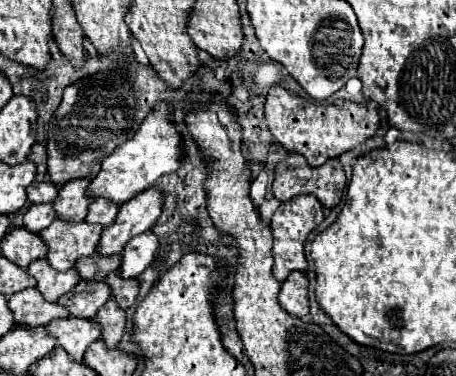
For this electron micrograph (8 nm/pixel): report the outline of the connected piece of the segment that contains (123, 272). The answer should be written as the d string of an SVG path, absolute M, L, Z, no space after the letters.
M151 231L133 237L123 249L119 275L125 279L135 279L137 275L141 275L153 263L157 249L159 249L159 241L157 237L153 237Z

